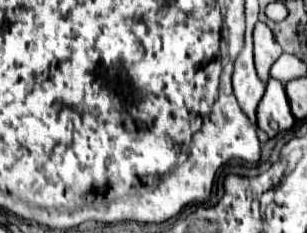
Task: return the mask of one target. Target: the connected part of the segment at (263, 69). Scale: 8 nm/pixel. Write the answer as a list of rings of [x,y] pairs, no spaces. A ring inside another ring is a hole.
[[[258,21],[254,27],[254,61],[256,61],[258,77],[264,83],[268,81],[270,67],[278,59],[278,55],[282,55],[282,47],[276,43],[270,27],[266,23]]]

